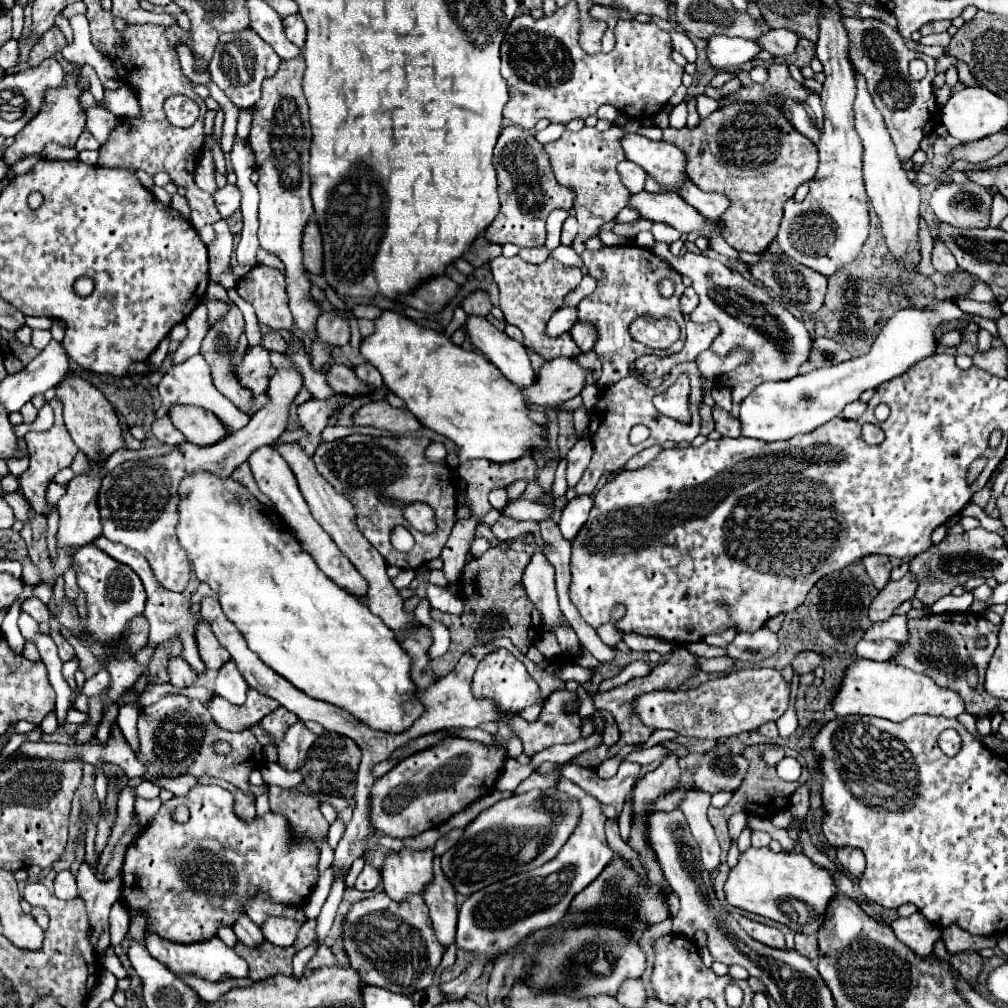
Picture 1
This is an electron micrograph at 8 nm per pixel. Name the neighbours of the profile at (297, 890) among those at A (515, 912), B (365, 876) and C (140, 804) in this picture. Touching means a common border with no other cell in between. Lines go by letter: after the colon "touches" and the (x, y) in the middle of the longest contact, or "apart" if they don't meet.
A: apart
B: apart
C: touches (153, 817)

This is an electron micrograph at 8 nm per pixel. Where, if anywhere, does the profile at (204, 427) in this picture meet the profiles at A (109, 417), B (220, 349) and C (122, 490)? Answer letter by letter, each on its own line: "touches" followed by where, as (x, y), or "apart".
A: apart
B: apart
C: touches (206, 445)

